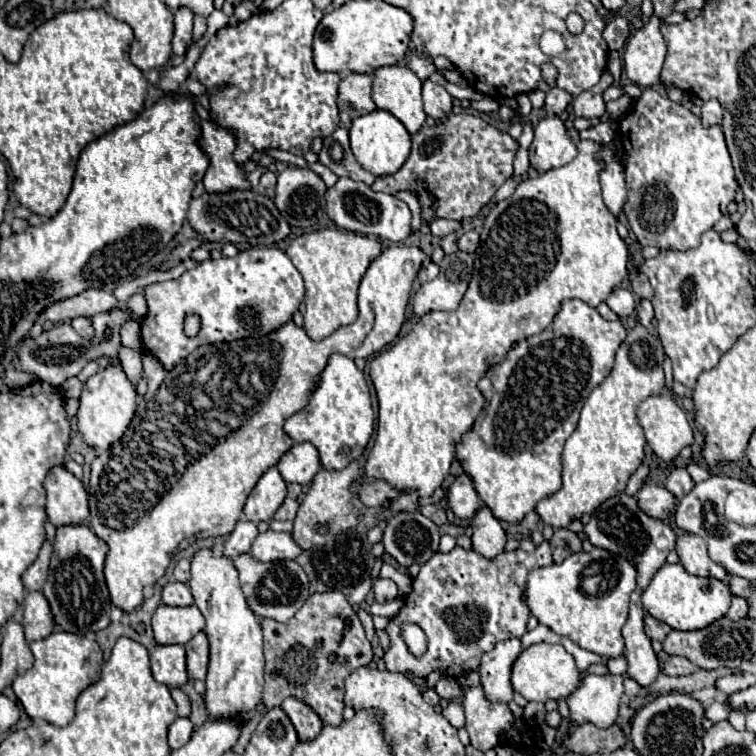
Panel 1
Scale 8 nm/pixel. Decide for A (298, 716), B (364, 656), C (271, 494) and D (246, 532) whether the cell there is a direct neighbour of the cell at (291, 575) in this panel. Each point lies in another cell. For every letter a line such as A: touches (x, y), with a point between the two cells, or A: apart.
A: apart
B: touches (291, 618)
C: apart
D: touches (240, 555)

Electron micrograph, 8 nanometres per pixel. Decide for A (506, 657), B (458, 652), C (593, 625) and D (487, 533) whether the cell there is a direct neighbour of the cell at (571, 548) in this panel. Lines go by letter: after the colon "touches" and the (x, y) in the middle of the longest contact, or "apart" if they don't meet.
A: apart
B: touches (551, 551)
C: touches (567, 556)
D: apart

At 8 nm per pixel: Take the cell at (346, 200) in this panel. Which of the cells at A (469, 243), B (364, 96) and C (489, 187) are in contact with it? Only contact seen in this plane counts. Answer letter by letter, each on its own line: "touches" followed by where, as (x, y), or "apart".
A: apart
B: apart
C: touches (381, 191)

